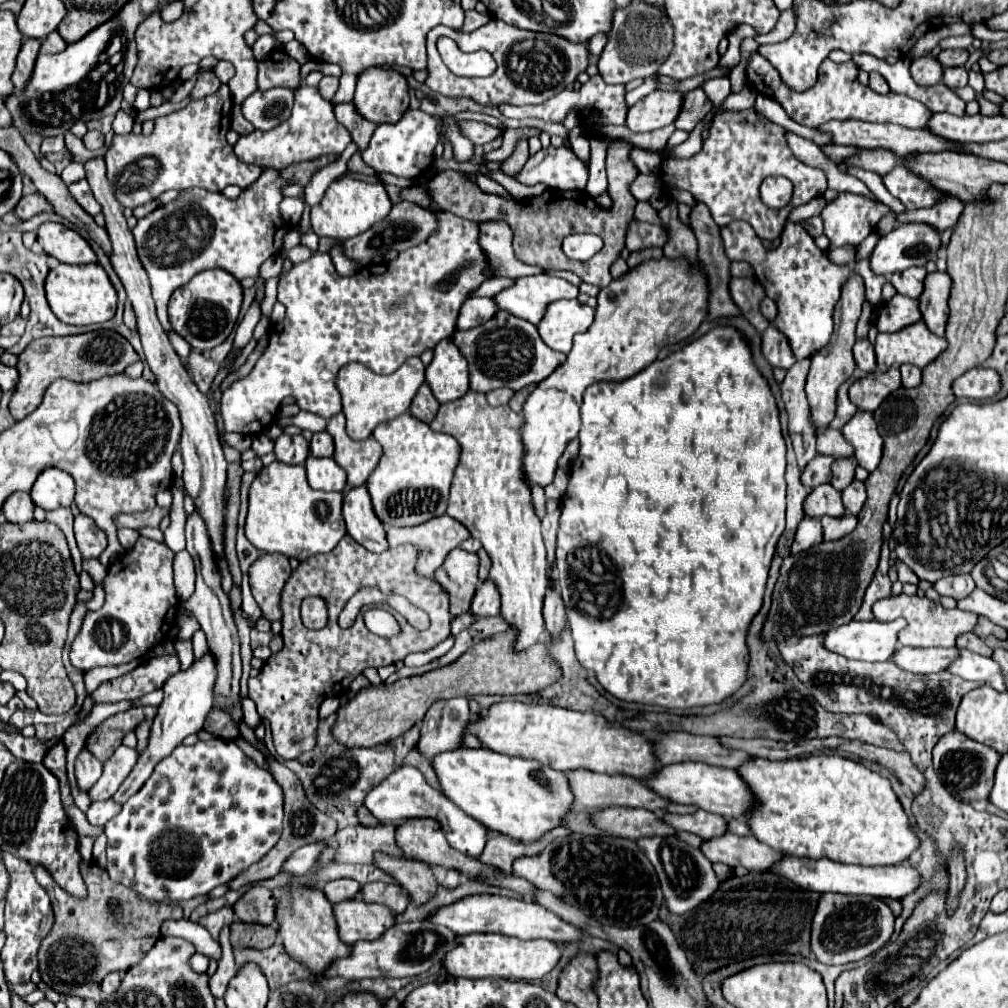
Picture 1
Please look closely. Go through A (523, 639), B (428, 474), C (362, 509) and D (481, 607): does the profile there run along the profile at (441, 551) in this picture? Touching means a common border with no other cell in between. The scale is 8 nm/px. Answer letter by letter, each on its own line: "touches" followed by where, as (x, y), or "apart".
A: touches (460, 522)
B: touches (415, 525)
C: touches (386, 537)
D: apart

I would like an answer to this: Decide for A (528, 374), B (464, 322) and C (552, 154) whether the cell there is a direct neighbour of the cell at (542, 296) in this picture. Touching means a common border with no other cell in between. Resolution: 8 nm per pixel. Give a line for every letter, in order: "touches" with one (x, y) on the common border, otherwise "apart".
A: touches (517, 317)
B: touches (494, 304)
C: apart

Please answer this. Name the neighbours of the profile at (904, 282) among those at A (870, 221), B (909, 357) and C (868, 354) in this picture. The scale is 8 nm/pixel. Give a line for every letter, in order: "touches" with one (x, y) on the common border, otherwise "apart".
A: apart
B: apart
C: apart

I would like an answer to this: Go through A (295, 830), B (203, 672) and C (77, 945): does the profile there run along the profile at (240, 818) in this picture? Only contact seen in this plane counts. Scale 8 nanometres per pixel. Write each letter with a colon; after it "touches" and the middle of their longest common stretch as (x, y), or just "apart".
A: touches (281, 826)
B: touches (151, 773)
C: touches (138, 894)

